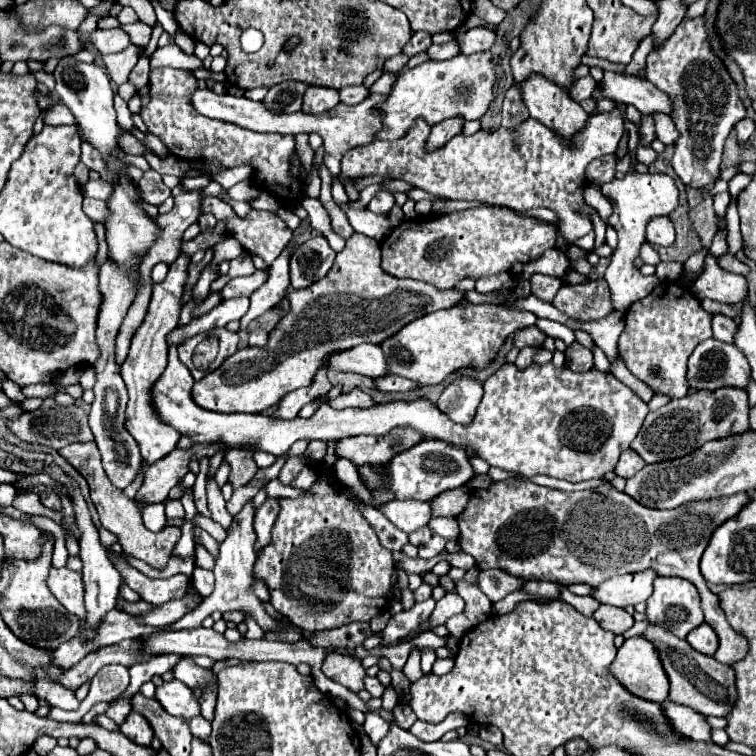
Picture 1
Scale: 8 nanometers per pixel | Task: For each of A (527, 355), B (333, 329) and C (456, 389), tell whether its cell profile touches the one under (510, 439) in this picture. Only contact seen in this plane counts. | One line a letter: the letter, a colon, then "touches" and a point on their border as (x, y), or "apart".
A: touches (522, 368)
B: touches (216, 411)
C: touches (457, 422)

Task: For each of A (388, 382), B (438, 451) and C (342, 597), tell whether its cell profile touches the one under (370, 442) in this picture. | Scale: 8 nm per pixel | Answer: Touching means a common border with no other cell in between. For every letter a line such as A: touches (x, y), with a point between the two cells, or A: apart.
A: apart
B: touches (391, 458)
C: touches (334, 449)

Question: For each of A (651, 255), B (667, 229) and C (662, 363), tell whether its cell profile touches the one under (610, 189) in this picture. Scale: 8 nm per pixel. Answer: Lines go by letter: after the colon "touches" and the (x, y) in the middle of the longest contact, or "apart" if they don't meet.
A: touches (640, 247)
B: touches (649, 219)
C: touches (643, 297)

